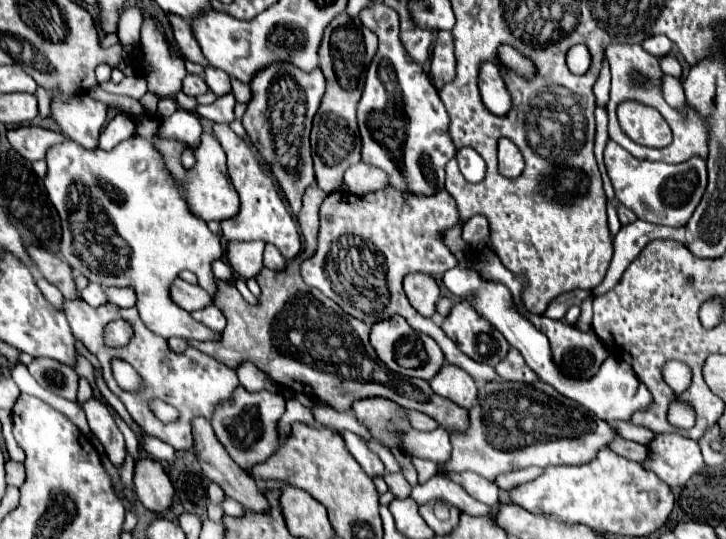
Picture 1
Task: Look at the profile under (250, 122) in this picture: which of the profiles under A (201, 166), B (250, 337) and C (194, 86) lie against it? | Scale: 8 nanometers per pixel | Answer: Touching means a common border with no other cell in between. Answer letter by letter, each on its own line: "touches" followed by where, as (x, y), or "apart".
A: apart
B: touches (302, 196)
C: apart

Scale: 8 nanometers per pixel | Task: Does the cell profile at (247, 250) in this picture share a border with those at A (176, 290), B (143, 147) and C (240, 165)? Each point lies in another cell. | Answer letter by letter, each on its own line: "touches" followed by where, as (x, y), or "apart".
A: apart
B: touches (226, 250)
C: touches (246, 241)

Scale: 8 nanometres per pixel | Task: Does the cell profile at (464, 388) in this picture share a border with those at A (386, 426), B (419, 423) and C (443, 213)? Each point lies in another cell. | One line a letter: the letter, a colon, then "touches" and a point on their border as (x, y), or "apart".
A: apart
B: apart
C: touches (463, 370)

